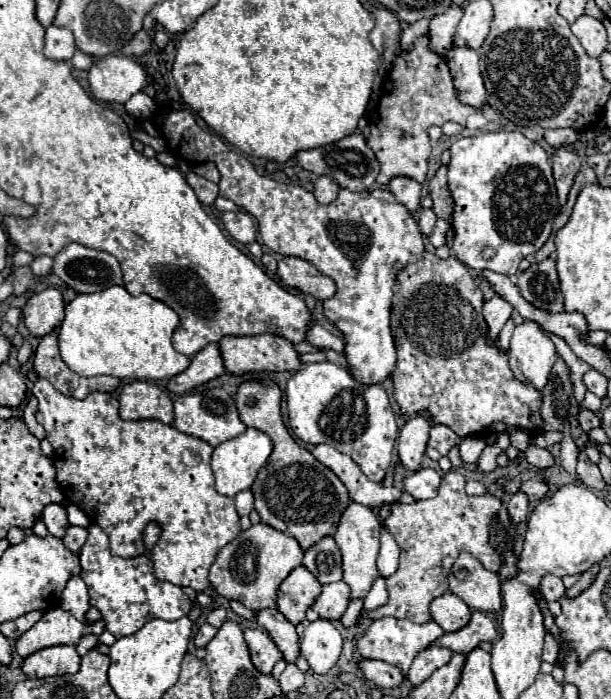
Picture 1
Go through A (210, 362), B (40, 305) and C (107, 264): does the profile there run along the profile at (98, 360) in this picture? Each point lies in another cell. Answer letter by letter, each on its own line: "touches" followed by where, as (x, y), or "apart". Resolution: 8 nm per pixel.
A: touches (180, 372)
B: touches (63, 316)
C: touches (101, 290)

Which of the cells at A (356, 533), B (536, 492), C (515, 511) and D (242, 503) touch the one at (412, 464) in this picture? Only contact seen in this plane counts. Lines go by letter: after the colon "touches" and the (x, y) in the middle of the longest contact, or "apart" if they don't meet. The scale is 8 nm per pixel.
A: apart
B: apart
C: apart
D: apart

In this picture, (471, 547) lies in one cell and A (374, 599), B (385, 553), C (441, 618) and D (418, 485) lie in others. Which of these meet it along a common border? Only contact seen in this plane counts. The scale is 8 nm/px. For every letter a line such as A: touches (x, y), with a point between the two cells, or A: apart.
A: touches (384, 603)
B: touches (398, 548)
C: touches (432, 600)
D: touches (433, 496)

